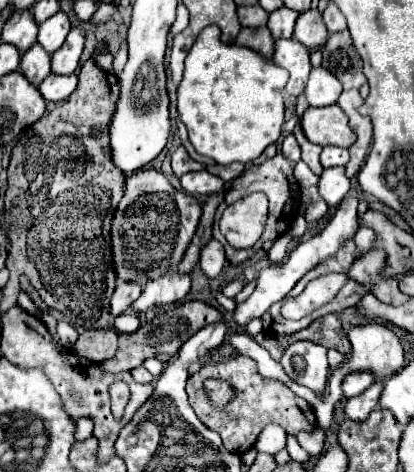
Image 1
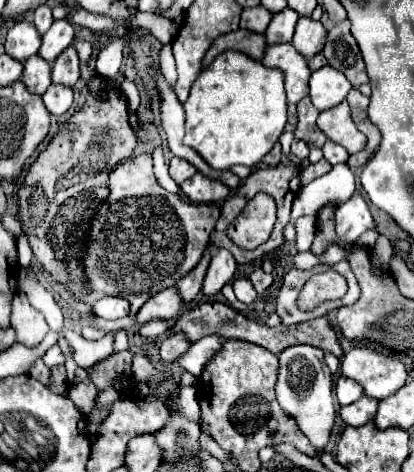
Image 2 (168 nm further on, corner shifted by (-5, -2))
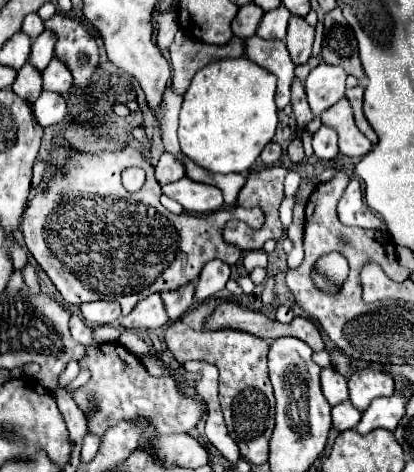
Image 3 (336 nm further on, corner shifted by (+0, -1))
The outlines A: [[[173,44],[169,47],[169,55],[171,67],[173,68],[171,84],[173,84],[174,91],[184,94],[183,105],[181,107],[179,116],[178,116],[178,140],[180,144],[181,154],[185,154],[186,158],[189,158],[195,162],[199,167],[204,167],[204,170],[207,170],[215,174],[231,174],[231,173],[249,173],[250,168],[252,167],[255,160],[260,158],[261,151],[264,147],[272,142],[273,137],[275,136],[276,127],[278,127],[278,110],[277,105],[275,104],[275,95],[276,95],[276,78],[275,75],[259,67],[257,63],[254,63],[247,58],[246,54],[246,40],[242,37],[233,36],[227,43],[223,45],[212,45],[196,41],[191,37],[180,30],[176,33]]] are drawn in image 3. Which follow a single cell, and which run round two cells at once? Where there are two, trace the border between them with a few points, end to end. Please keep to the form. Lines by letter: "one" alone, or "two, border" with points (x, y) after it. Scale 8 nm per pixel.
A: two, border (244, 55), (218, 58), (208, 62), (192, 77), (184, 93)

